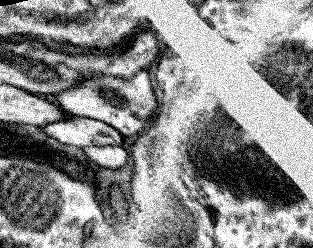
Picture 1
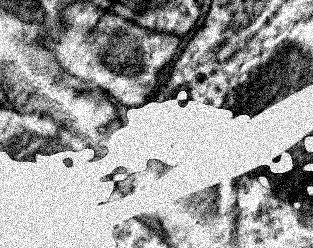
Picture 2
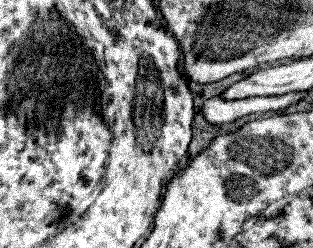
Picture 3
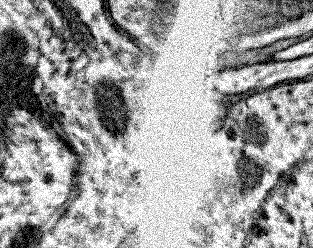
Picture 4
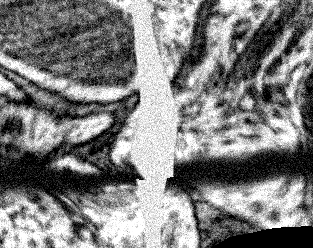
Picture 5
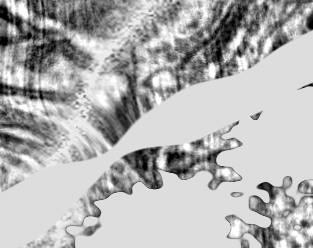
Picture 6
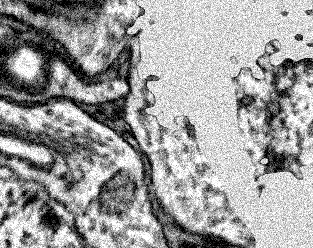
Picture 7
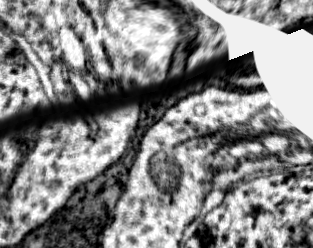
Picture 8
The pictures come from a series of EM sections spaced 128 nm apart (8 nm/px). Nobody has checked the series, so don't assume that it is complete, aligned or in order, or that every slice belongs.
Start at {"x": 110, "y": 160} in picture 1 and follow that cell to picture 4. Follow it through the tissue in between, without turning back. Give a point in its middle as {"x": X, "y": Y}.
{"x": 300, "y": 68}

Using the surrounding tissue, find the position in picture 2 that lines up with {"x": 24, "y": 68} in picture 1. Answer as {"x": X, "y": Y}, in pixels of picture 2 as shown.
{"x": 44, "y": 26}

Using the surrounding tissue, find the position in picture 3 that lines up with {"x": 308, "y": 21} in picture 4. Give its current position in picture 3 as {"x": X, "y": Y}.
{"x": 284, "y": 49}

